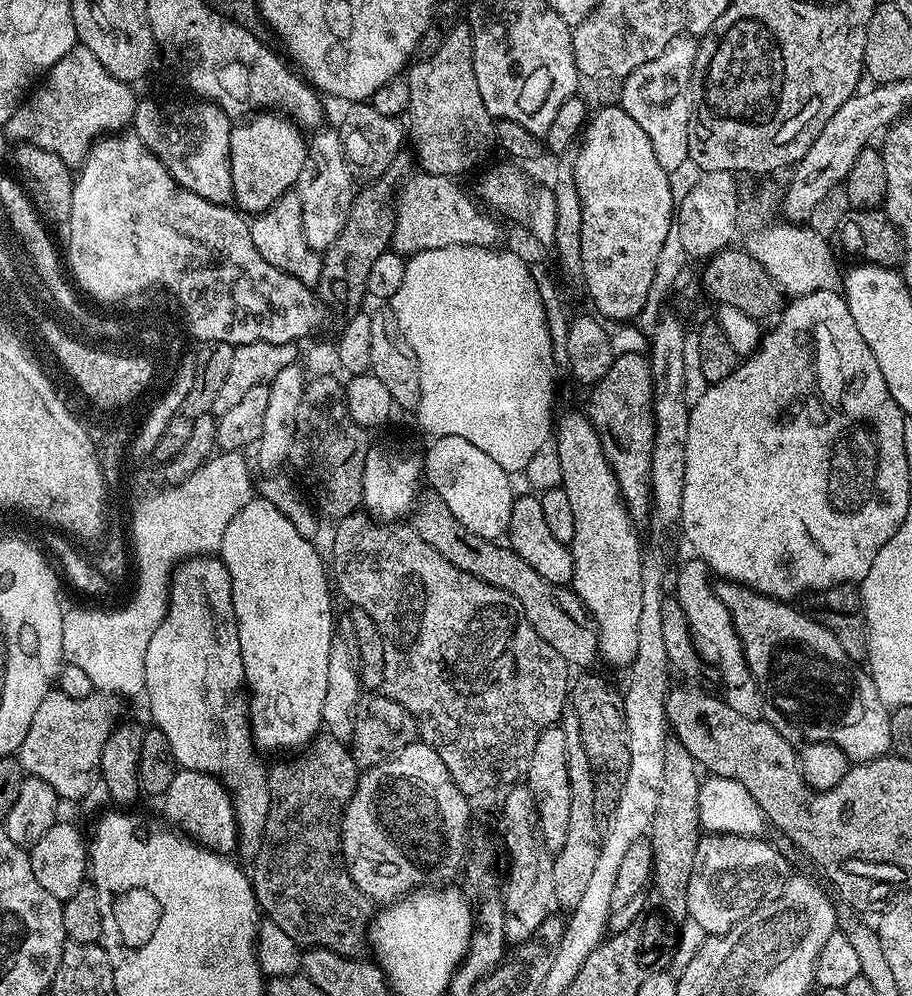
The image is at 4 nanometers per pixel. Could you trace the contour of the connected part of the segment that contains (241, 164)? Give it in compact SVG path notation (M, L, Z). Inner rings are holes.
M261 110L237 123L230 134L230 182L235 207L241 213L255 214L274 206L282 194L295 189L307 157L305 133L296 121L279 111Z

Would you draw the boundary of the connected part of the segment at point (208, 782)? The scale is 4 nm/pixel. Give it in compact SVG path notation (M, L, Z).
M189 768L177 771L174 782L170 782L170 790L163 794L162 803L163 819L197 844L221 854L237 851L236 812L232 809L232 793L216 777Z

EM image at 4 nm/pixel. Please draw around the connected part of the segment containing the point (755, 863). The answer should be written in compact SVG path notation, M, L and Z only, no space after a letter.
M704 834L697 842L693 872L686 890L687 919L698 922L708 936L725 936L761 904L774 902L784 892L790 876L784 856L764 838Z

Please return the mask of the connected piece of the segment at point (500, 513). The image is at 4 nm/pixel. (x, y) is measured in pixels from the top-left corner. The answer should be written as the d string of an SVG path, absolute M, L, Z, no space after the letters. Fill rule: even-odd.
M437 436L431 441L428 457L423 457L422 468L431 491L436 492L450 506L450 514L470 530L487 540L499 541L510 526L510 510L514 499L512 492L513 477L490 454L478 450L466 442L466 438Z

